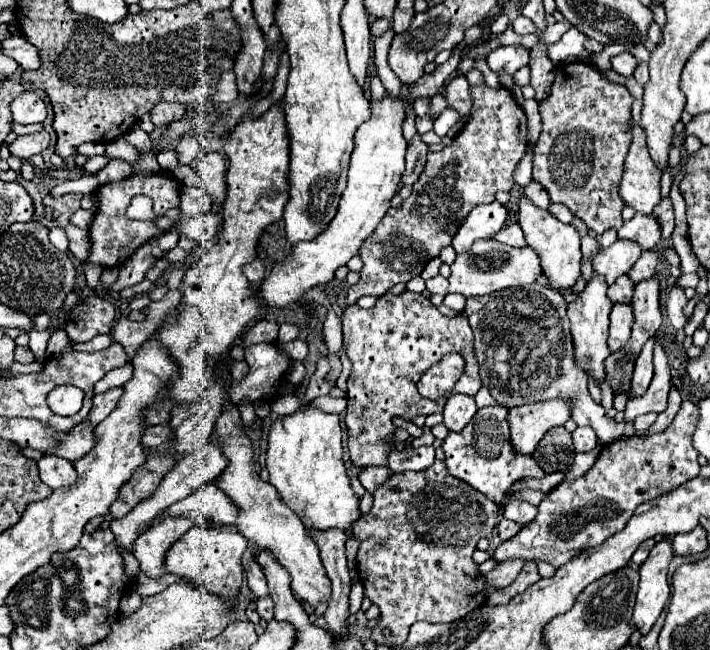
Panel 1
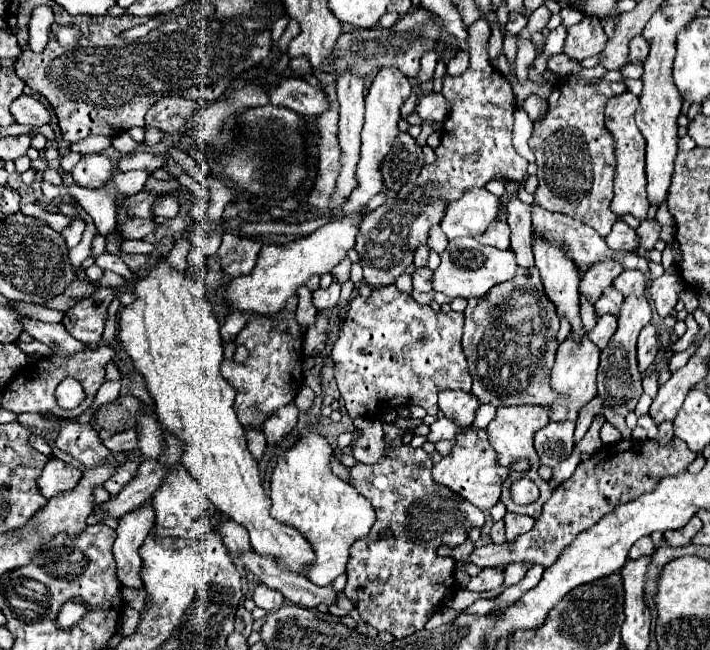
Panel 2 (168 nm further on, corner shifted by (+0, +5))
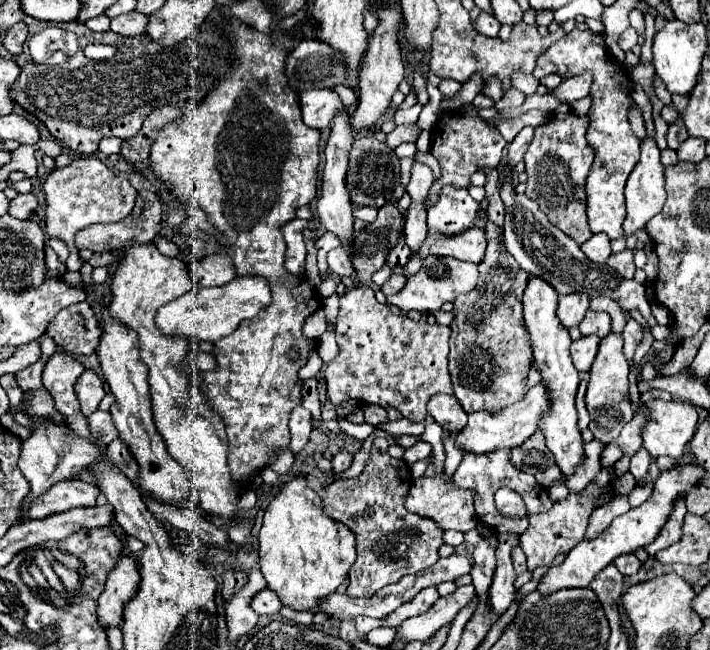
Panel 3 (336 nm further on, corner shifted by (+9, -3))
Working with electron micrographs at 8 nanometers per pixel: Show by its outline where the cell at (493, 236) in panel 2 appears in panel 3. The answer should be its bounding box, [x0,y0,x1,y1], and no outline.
[420,227,486,263]

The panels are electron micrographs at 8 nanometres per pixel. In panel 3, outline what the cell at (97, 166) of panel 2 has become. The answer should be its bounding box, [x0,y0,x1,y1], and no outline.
[44,157,136,271]

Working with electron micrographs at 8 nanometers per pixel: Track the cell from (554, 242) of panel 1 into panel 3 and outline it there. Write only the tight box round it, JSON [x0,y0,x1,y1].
[522,277,584,475]

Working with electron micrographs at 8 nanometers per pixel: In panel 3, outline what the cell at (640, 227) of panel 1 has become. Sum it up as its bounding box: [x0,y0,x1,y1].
[582,233,612,265]

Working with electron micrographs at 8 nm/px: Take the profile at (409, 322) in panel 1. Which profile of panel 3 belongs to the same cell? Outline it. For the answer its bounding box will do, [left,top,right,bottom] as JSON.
[324,285,452,423]

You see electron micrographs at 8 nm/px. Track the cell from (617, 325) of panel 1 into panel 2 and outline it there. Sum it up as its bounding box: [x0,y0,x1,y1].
[587,315,617,349]

